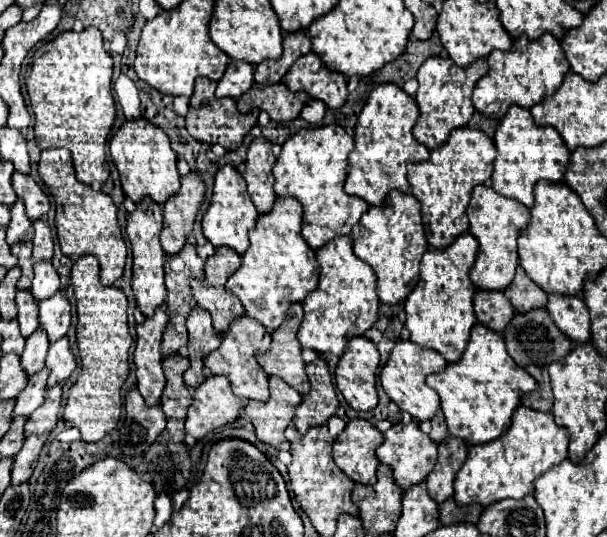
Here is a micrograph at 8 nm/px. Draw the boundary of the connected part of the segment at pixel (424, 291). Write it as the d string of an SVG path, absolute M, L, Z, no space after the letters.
M467 233L461 235L461 239L457 239L457 243L453 243L453 247L447 247L445 251L425 253L421 261L419 285L405 301L405 327L409 329L413 343L437 351L441 357L445 357L447 363L455 363L461 359L469 341L469 333L477 323L473 311L473 295L477 289L469 279L469 271L475 263L477 251L477 239Z

